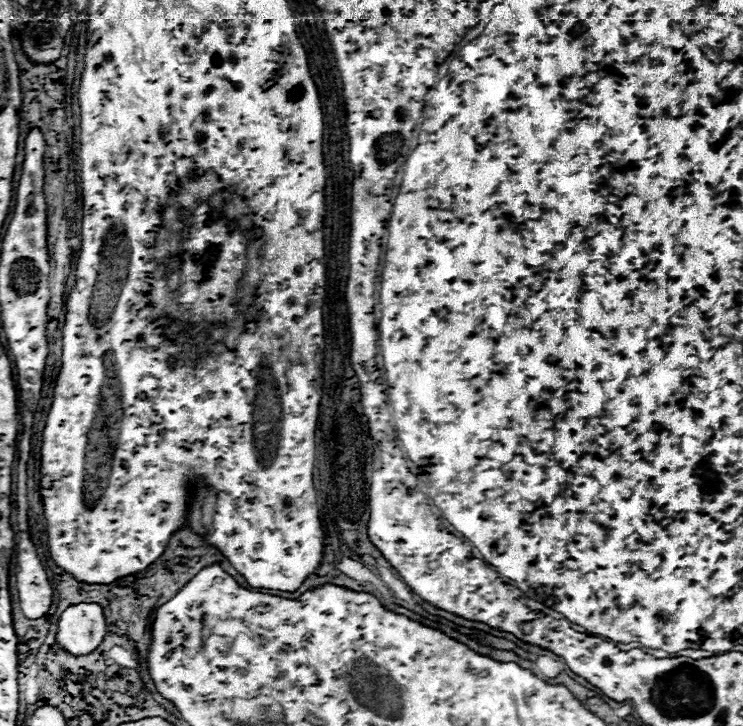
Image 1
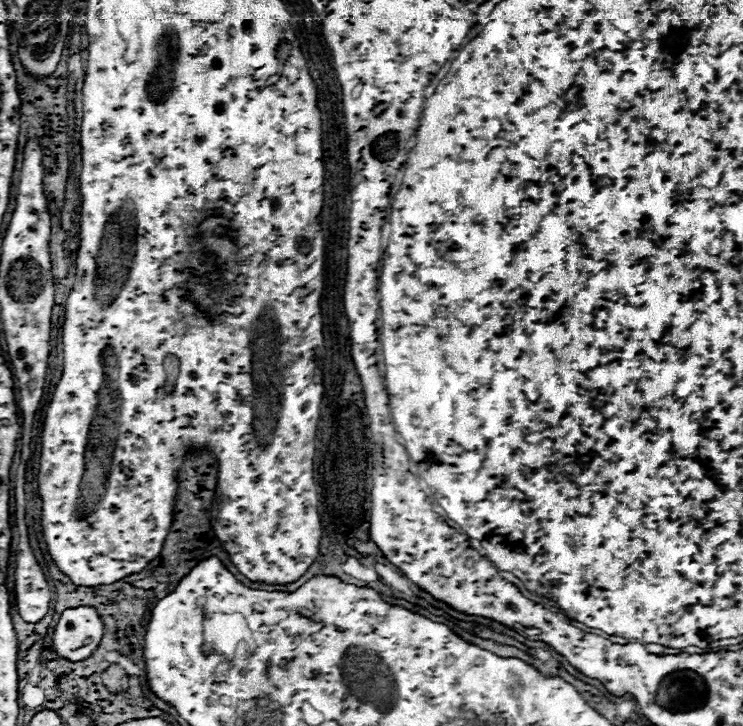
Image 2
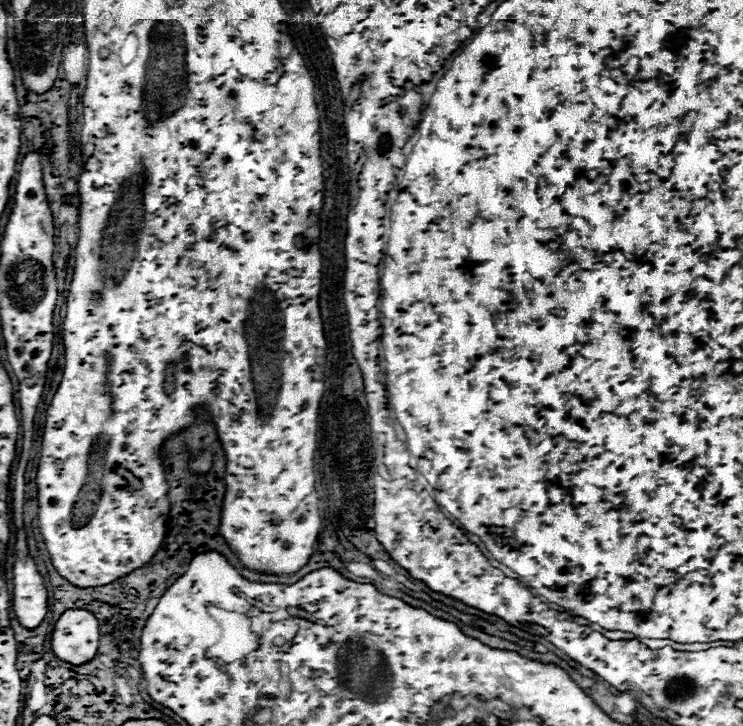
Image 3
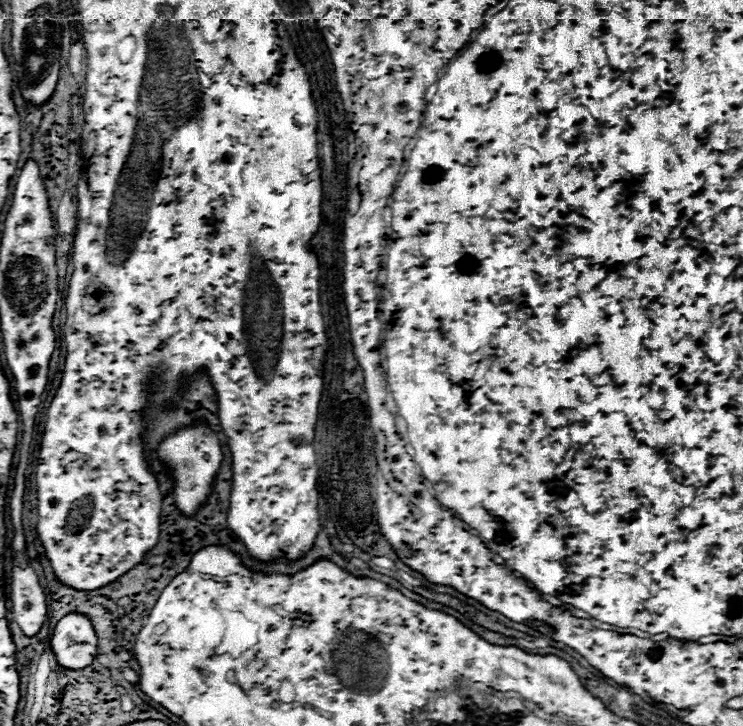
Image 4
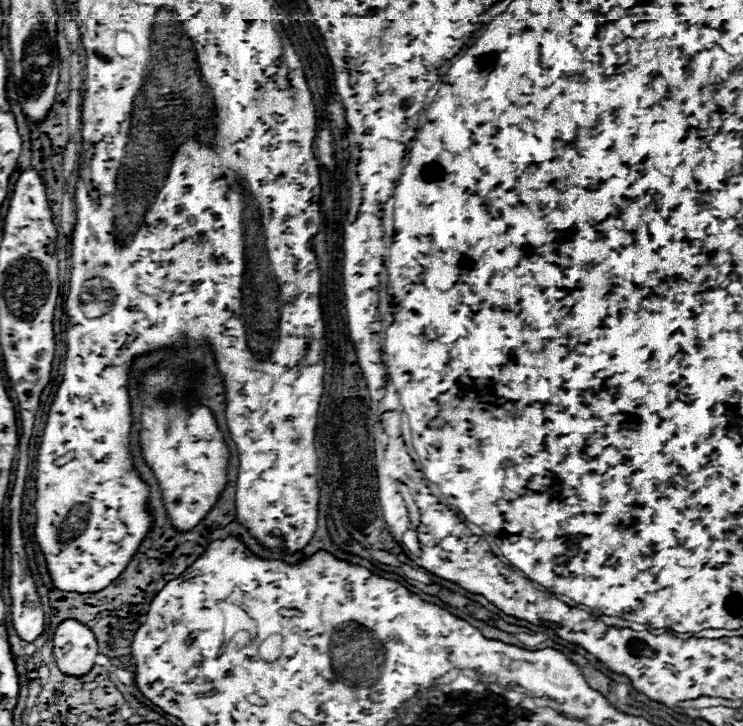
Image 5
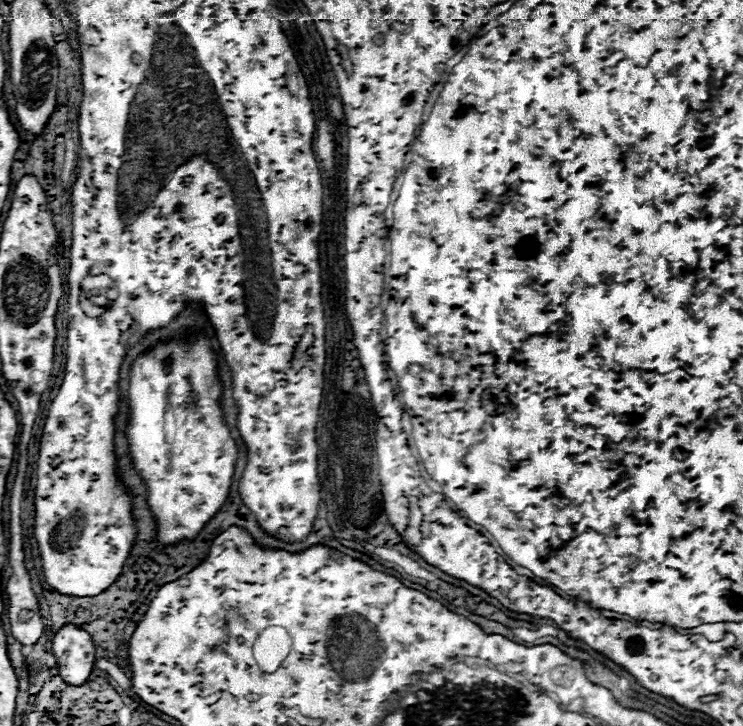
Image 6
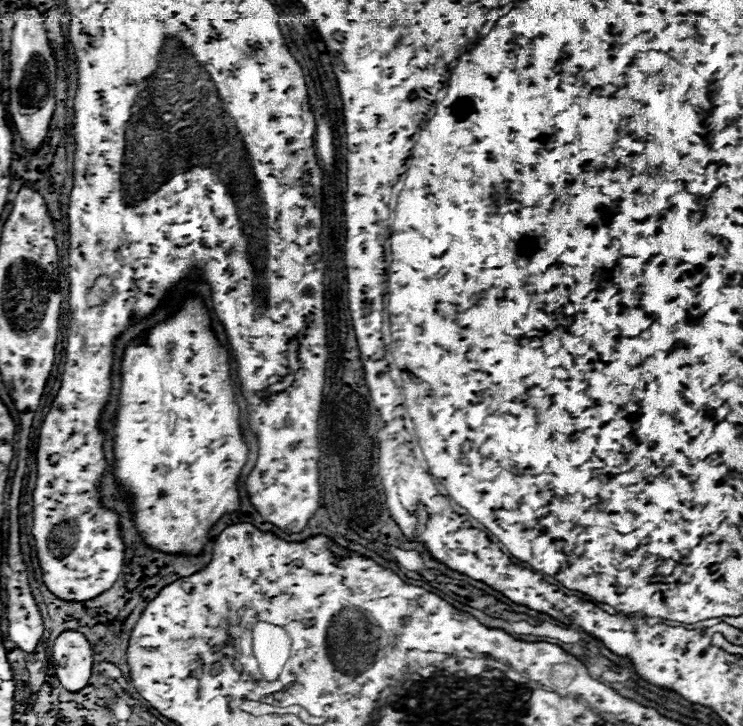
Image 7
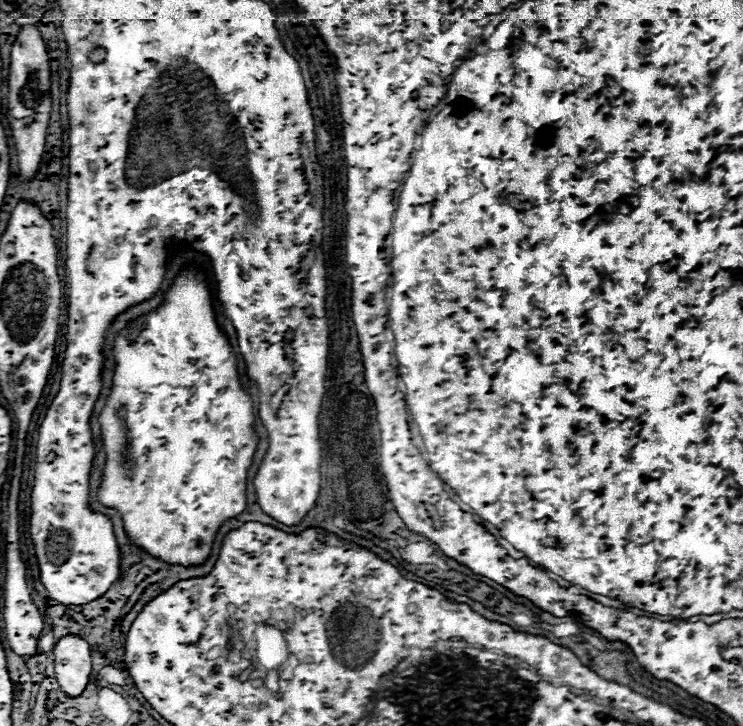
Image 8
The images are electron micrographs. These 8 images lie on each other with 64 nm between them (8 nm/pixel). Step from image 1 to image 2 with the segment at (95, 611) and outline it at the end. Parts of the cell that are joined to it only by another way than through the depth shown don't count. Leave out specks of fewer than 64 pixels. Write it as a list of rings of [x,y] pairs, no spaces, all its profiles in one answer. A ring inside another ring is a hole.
[[[78,606],[62,612],[54,636],[52,648],[58,656],[80,662],[92,656],[104,634],[104,624],[94,608]]]

